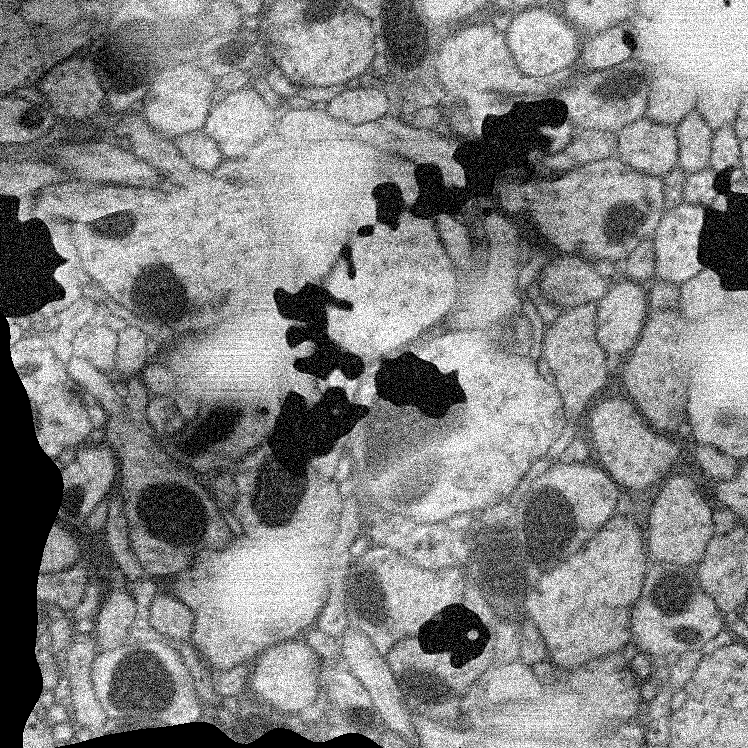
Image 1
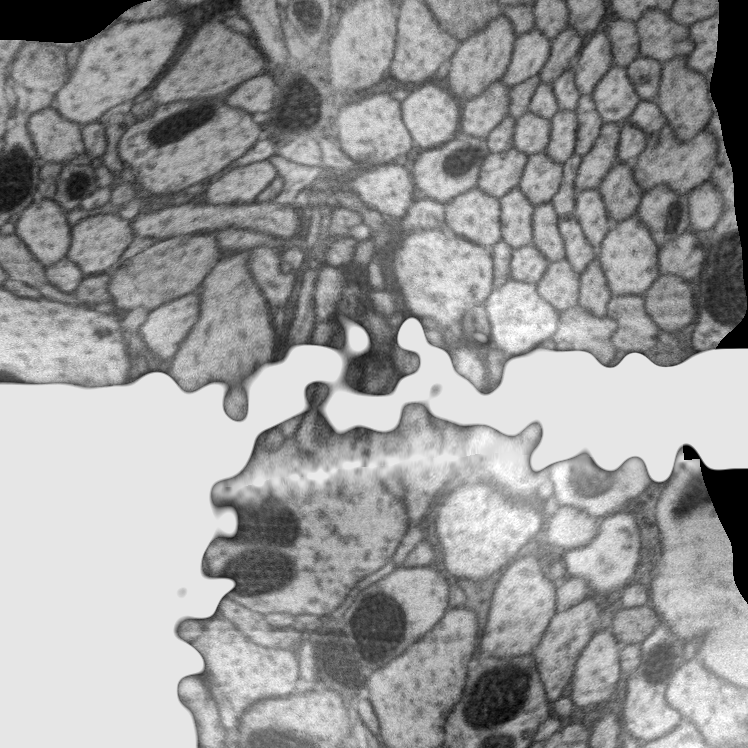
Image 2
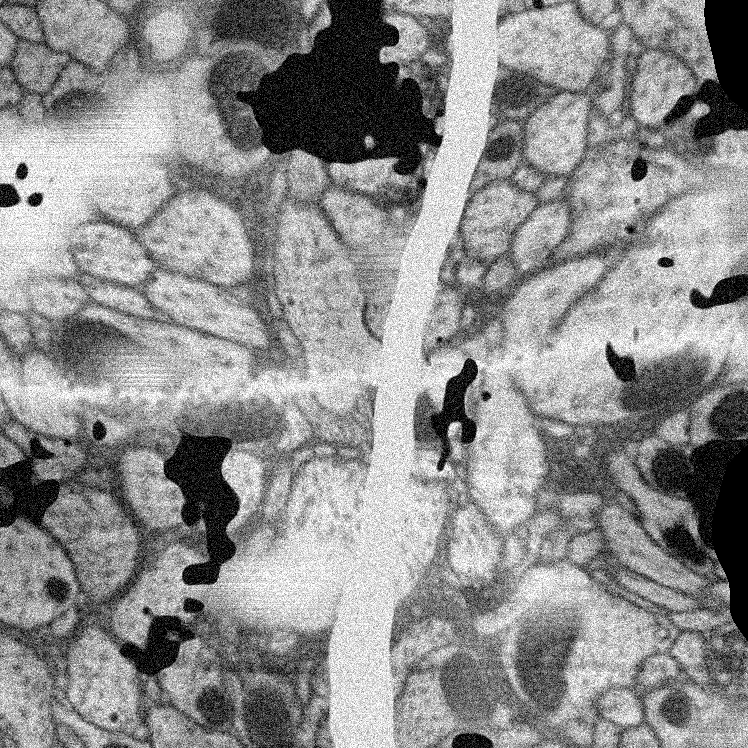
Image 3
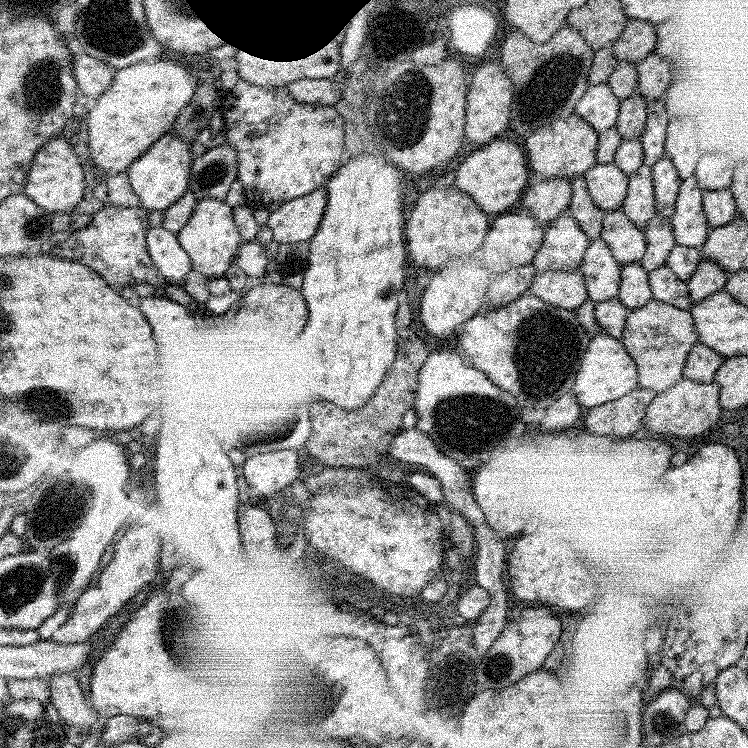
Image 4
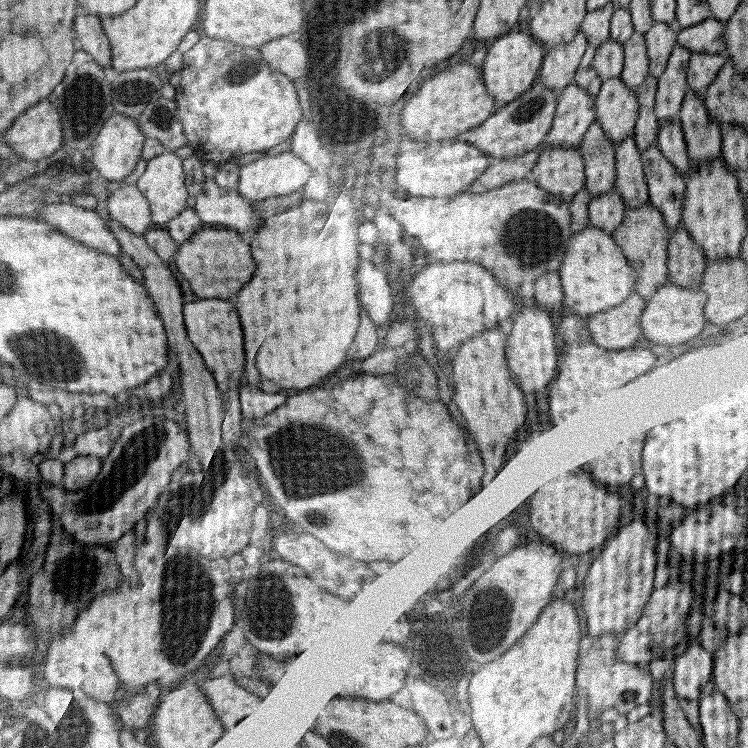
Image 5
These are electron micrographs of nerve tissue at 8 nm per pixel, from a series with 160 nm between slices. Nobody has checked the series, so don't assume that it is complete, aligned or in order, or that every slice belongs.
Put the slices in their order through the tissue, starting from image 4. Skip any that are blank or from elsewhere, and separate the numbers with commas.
4, 3, 5, 1, 2

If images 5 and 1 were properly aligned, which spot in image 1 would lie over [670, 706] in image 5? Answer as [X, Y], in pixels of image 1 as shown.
[747, 651]

